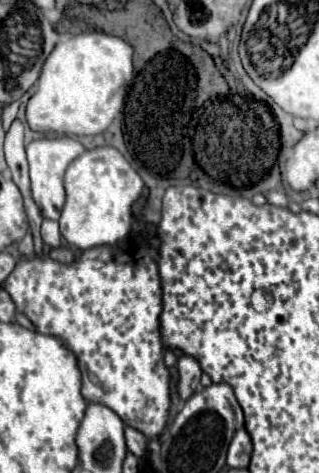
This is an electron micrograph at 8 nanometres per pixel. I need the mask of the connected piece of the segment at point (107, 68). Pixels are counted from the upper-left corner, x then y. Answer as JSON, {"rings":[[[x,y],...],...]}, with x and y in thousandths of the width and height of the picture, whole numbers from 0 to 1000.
{"rings":[[[251,70],[176,91],[132,142],[82,252],[100,277],[182,285],[313,285],[382,235],[401,180],[420,171],[414,99],[332,70]]]}

